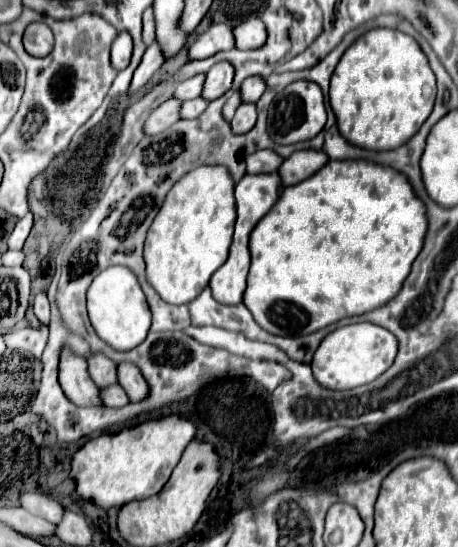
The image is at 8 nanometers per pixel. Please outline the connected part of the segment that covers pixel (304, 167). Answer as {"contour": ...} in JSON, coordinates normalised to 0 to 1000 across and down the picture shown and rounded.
{"contour":[[[648,274],[640,278],[609,307],[618,340],[640,340],[675,322],[683,322],[701,303],[718,296],[718,285],[705,274]]]}

